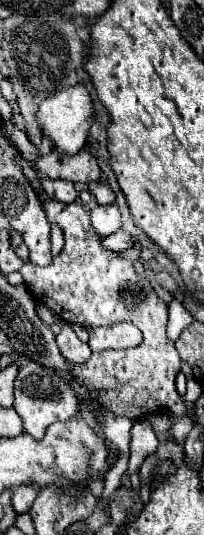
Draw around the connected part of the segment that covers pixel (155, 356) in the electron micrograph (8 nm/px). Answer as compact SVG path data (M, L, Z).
M18 156L18 164L22 166L34 190L42 196L48 220L60 224L64 230L64 248L52 260L52 264L44 268L34 266L34 276L24 276L28 290L34 292L34 298L40 304L48 306L68 322L78 322L82 326L110 326L114 322L126 320L134 322L144 334L142 344L134 350L106 350L104 354L92 354L88 362L73 366L74 378L84 386L98 390L98 400L110 412L122 414L130 420L140 420L158 410L170 412L178 418L186 416L186 406L174 384L182 360L174 348L174 342L166 338L166 302L154 292L154 288L138 278L136 268L128 258L102 246L102 240L90 226L90 210L78 202L64 206L60 202L48 200L32 166L22 156Z

